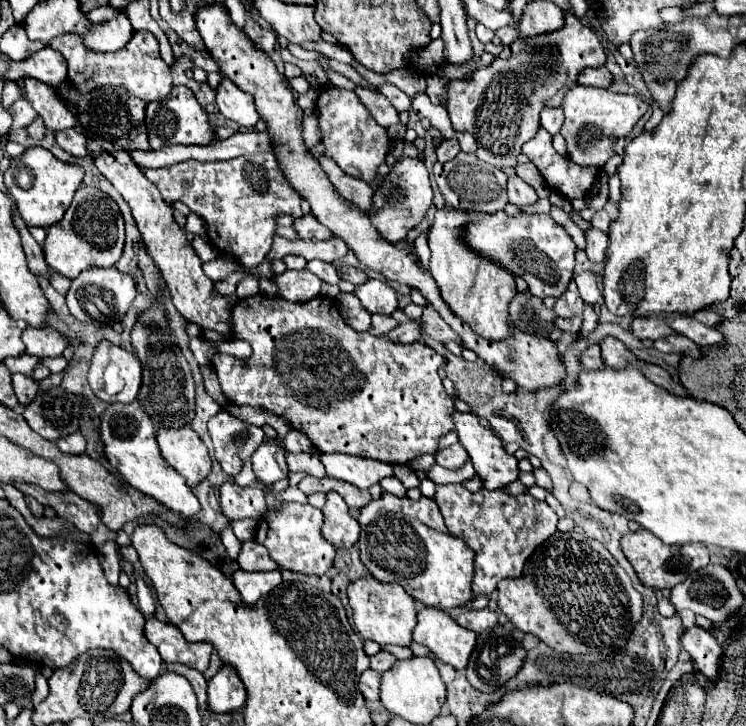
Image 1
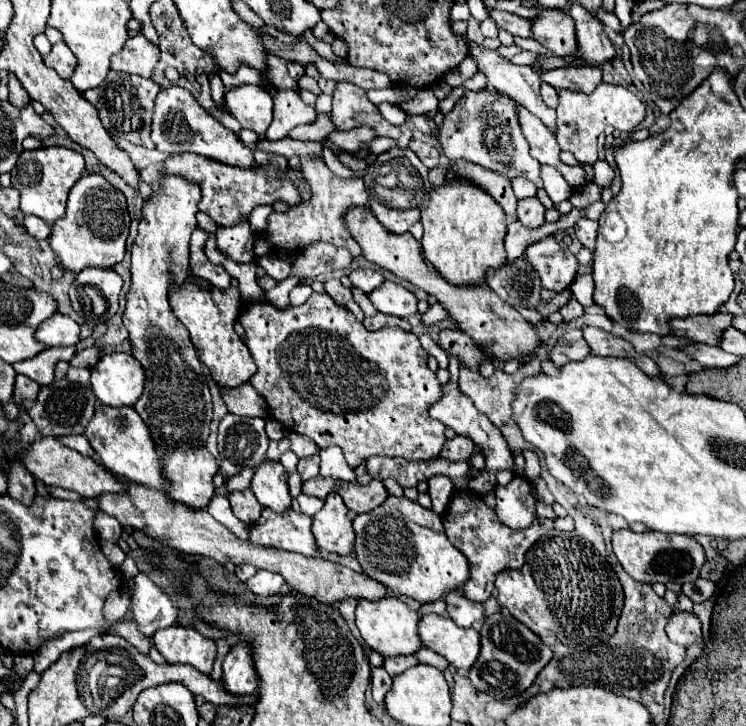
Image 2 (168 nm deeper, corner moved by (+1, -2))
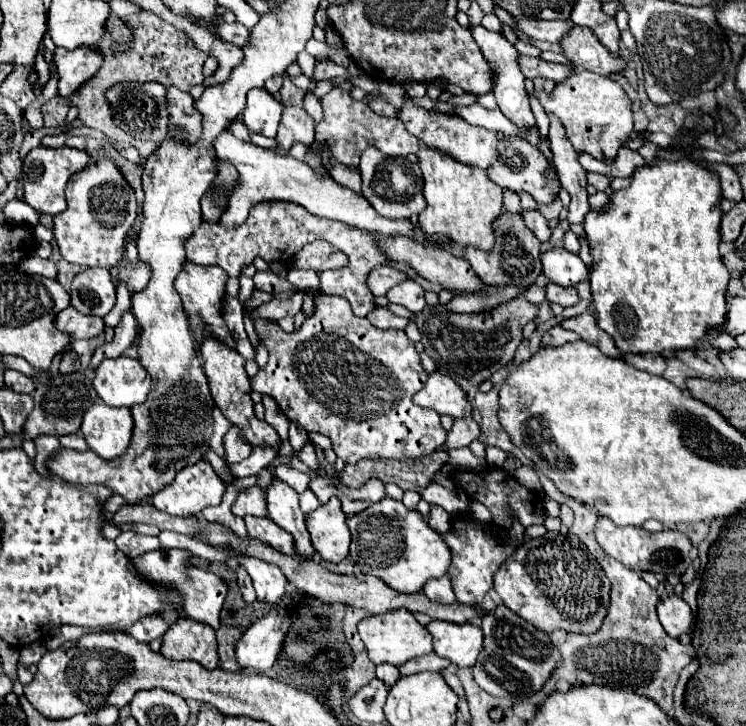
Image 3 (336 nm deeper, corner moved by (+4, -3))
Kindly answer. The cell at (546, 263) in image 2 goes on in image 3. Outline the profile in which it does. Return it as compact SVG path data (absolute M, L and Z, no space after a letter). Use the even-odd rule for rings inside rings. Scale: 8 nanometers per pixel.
M547 249L541 253L543 275L561 287L575 287L579 281L587 279L587 267L579 255L569 253L567 249Z

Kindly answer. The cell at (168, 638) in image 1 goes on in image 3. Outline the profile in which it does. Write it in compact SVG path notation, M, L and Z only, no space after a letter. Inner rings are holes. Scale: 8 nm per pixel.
M181 617L163 635L161 655L167 659L177 659L177 661L191 659L201 663L207 669L215 669L219 663L215 631L207 623Z

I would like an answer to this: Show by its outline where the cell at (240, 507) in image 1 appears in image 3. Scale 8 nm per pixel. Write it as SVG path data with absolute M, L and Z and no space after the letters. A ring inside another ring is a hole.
M249 487L249 489L243 489L231 511L237 515L237 517L245 517L245 515L253 515L253 517L265 517L267 515L267 503L263 501L263 489L261 487Z

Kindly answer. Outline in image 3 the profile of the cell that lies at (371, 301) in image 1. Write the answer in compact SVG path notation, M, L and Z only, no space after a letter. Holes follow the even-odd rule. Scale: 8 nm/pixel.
M409 279L399 283L399 285L395 285L395 287L391 287L387 291L387 299L391 303L399 303L399 305L407 307L411 313L419 313L425 307L421 285L417 285L415 281L409 281Z

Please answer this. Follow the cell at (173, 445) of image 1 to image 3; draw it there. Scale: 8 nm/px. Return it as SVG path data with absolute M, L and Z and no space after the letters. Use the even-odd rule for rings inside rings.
M201 459L197 461L195 465L187 465L183 467L173 483L169 483L167 487L163 487L161 491L157 491L153 495L153 505L163 511L163 513L169 513L169 515L175 515L175 517L191 517L191 515L197 515L201 509L209 507L209 505L219 505L221 501L221 495L225 493L225 483L219 479L219 475L213 471L213 467L209 465L209 461Z

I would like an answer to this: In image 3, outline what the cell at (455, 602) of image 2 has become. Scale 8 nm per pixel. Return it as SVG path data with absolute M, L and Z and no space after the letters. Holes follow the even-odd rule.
M445 575L445 577L439 577L439 579L431 579L427 581L427 585L423 587L423 593L431 599L431 601L439 601L443 605L455 605L459 603L455 593L453 593L453 587L451 587L451 579Z

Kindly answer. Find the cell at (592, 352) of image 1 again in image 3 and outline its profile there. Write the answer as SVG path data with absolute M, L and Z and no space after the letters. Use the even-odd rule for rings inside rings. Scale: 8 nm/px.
M557 325L557 327L551 327L543 335L541 345L543 347L561 347L565 343L575 343L575 341L579 341L579 335L577 333L571 333L571 331L567 331L567 329L563 329L563 327Z

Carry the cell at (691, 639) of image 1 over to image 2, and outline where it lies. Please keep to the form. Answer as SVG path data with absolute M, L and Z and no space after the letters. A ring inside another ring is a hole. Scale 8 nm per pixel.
M674 612L668 618L666 634L674 644L688 648L694 640L702 638L702 626L692 612Z

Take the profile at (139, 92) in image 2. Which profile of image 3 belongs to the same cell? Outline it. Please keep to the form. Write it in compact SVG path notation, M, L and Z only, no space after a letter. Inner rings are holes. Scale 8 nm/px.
M117 83L105 91L105 101L111 109L113 123L139 141L163 143L167 137L165 87L161 83Z

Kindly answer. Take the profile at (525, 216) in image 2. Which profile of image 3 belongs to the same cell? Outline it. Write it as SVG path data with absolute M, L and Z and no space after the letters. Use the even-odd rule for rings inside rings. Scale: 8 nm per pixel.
M531 209L531 211L521 211L521 219L527 225L527 229L531 229L535 233L535 237L543 243L549 241L551 237L551 229L547 225L547 219L541 215L539 209Z

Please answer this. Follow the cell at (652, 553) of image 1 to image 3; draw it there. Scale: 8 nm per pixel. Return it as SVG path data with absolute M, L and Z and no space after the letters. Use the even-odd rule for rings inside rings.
M601 517L595 527L597 543L603 551L623 563L627 569L633 571L651 571L657 575L683 575L685 569L693 563L691 559L691 541L685 533L677 529L665 529L659 533L647 533L641 527L617 527L611 519Z

